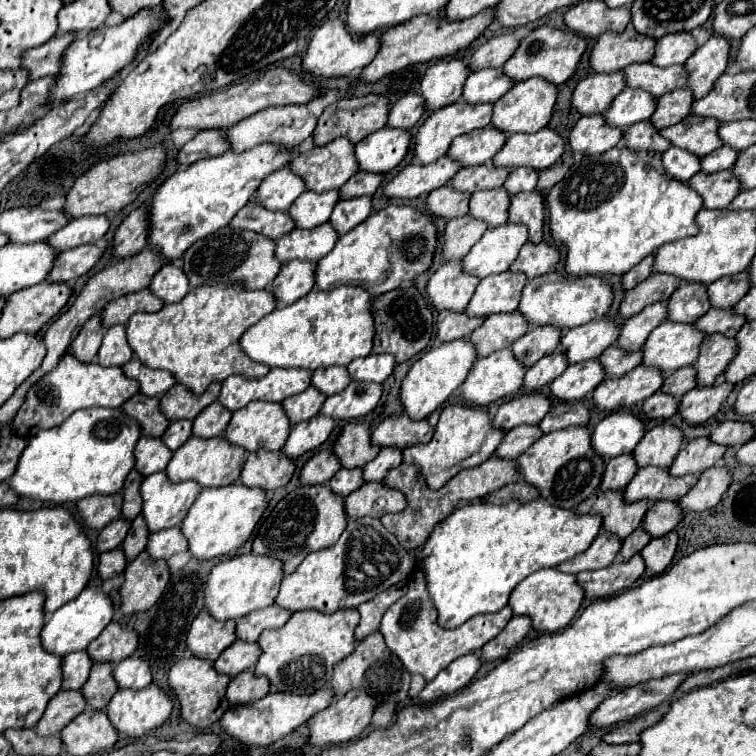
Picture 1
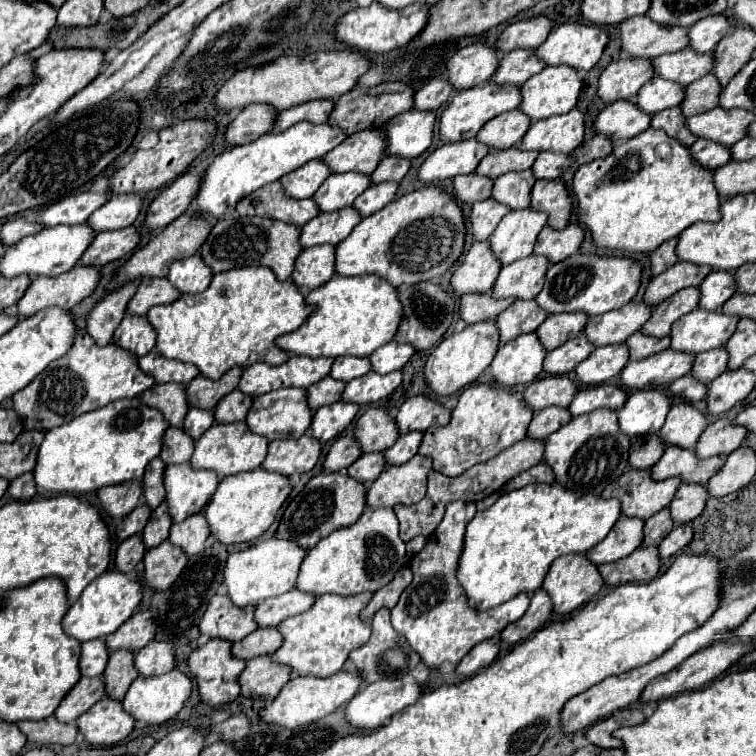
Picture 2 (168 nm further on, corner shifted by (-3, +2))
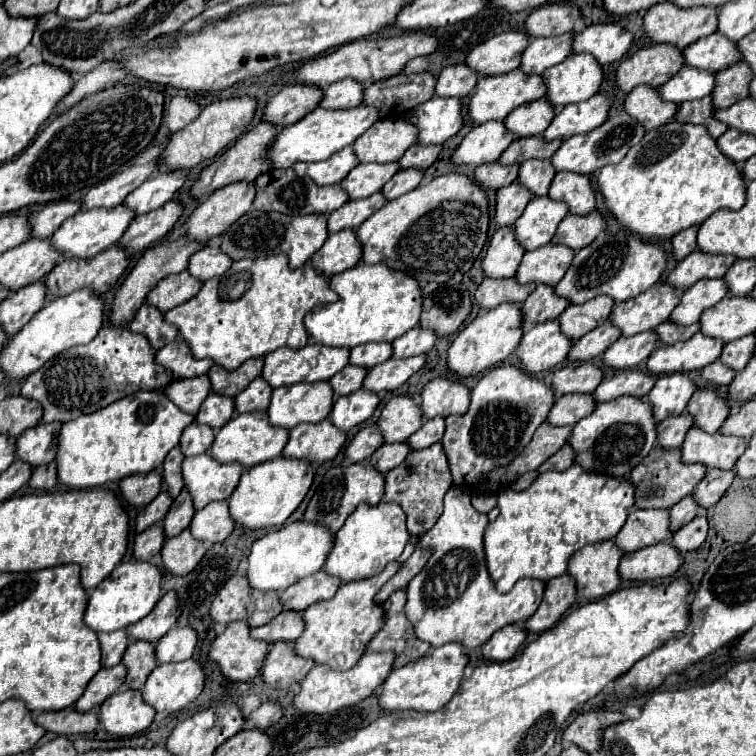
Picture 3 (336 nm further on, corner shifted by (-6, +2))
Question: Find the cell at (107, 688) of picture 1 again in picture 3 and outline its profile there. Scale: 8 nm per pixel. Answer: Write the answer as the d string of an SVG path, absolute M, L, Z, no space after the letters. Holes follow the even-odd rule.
M133 640L123 654L123 664L127 666L125 686L131 690L141 690L147 676L157 666L153 658L153 644L145 640Z

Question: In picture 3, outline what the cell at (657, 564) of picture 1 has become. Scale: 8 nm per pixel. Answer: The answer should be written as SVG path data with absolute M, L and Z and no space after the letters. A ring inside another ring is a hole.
M701 514L701 516L695 516L689 524L685 524L685 528L677 530L673 534L673 546L685 554L689 550L697 550L707 538L707 518Z

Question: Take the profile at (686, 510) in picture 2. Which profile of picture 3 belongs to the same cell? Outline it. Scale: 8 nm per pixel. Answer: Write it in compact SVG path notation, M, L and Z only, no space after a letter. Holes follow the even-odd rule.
M707 470L705 478L697 484L691 496L699 504L699 508L707 510L719 502L719 498L731 486L733 478L735 478L733 470Z

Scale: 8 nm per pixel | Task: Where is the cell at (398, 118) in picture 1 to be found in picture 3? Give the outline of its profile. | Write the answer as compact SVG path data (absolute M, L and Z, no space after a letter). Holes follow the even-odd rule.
M465 64L449 66L437 78L435 96L439 96L439 98L465 98L471 94L475 82L477 82L477 74L473 74L473 70L469 70Z

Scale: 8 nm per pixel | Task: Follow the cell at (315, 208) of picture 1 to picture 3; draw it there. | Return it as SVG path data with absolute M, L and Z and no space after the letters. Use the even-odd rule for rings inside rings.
M397 162L391 164L357 164L339 186L347 192L349 200L361 200L381 190L381 186L399 170Z

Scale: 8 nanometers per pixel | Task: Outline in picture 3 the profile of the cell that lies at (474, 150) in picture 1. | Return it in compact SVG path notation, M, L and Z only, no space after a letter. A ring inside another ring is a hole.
M541 98L541 100L515 108L513 114L509 114L503 120L503 124L517 138L527 138L527 136L541 134L549 126L553 114L555 114L553 106L549 106L549 102L545 102L545 98Z

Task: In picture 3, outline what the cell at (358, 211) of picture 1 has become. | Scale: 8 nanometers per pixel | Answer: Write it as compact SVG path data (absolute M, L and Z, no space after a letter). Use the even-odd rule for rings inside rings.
M399 170L383 188L381 188L381 194L385 196L385 200L395 200L399 198L401 194L413 190L419 186L423 178L423 172L419 170Z

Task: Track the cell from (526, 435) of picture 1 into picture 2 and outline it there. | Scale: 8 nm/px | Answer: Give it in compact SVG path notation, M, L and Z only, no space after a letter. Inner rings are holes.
M548 406L542 412L534 412L534 418L528 428L528 438L538 438L538 440L548 438L550 434L554 434L560 426L564 426L570 420L572 420L572 414L568 408Z

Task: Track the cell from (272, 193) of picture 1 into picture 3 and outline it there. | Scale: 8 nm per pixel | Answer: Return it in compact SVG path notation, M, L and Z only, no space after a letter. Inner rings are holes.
M347 146L347 148L339 150L337 154L333 154L331 158L323 160L323 162L297 164L297 166L293 166L293 170L295 170L297 176L311 178L317 186L329 186L329 184L341 182L341 178L345 178L345 172L349 172L357 164L359 162L353 154L353 148Z

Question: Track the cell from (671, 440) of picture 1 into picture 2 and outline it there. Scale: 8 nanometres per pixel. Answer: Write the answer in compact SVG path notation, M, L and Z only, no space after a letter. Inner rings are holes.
M676 402L658 434L664 438L666 446L678 444L682 448L694 448L708 424L708 416L690 406L690 402Z

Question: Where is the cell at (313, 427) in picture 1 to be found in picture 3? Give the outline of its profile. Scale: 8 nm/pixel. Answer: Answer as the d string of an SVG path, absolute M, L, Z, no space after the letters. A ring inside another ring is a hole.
M357 390L357 392L353 392L349 396L341 396L333 402L329 420L335 428L347 432L353 426L365 422L375 412L377 404L379 404L377 394L367 392L367 390Z

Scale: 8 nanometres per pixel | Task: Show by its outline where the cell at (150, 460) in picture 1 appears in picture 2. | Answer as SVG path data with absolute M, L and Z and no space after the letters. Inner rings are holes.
M170 426L164 436L160 458L164 464L182 464L190 460L190 454L194 452L194 438L190 438L182 428Z

